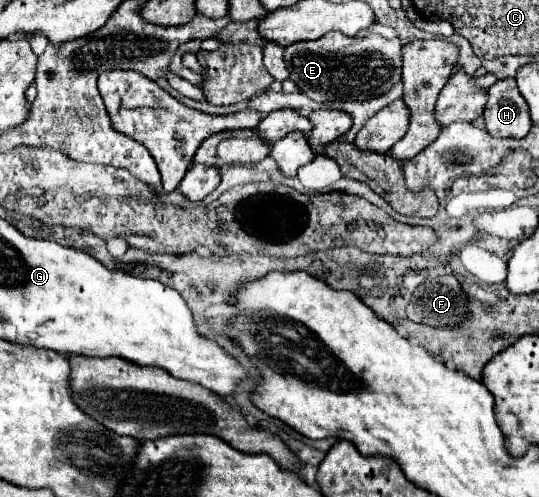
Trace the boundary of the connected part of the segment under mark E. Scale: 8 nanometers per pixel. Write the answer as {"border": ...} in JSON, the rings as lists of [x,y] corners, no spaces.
{"border":[[[373,23],[363,37],[347,37],[339,31],[325,33],[315,41],[299,41],[285,47],[289,79],[313,101],[365,101],[379,97],[401,81],[401,41],[391,27]]]}

